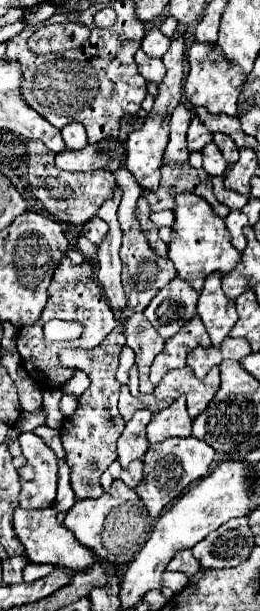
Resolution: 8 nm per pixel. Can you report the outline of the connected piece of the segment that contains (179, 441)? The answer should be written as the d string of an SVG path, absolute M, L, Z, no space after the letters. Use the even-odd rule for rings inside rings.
M171 437L167 441L161 441L161 443L155 443L155 445L149 445L145 457L143 457L143 481L135 487L137 495L141 497L143 505L147 507L149 515L151 517L159 517L161 511L173 503L193 481L201 479L203 475L209 473L209 467L213 463L213 455L215 451L195 439L195 437Z

